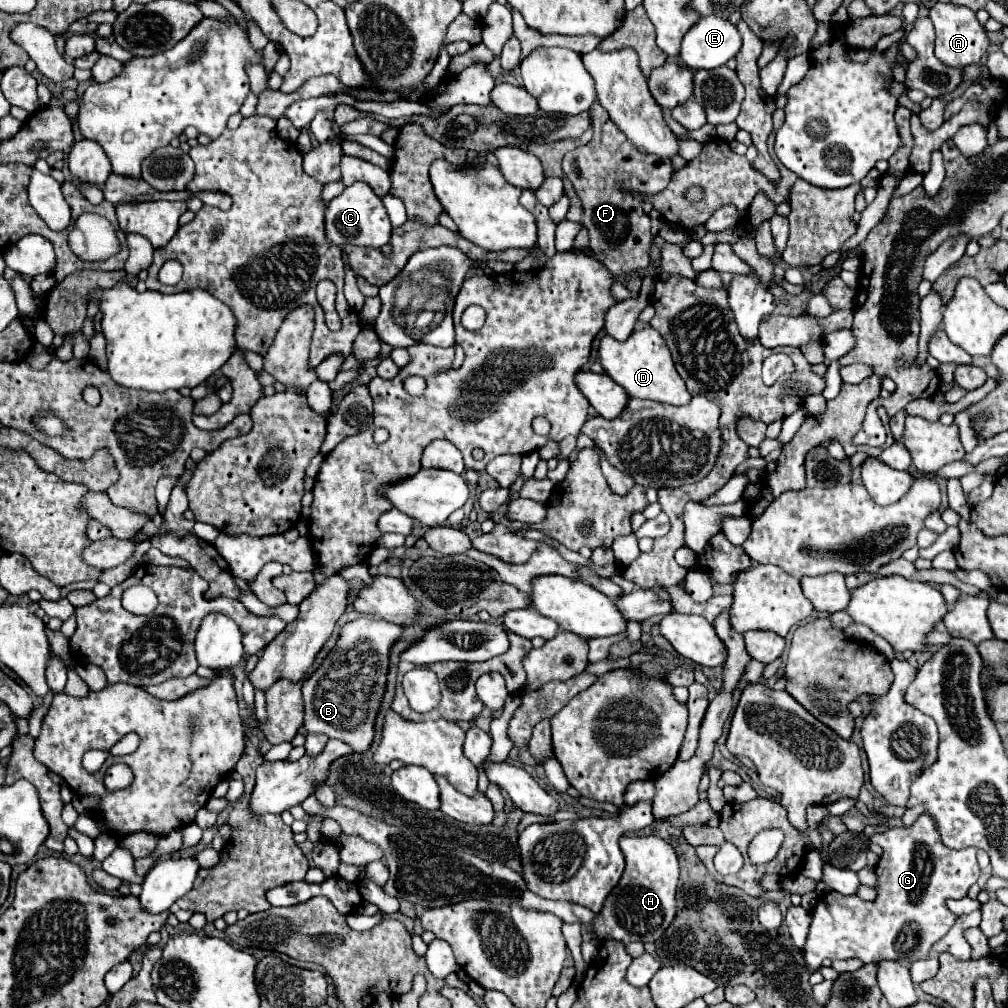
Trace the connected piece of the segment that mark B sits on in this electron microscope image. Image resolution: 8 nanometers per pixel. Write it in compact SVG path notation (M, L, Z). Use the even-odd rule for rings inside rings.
M360 616L352 622L346 622L340 632L334 648L326 654L324 662L306 678L304 692L304 728L308 732L322 732L328 738L348 742L356 752L364 752L374 742L376 714L380 710L386 676L390 668L390 648L402 638L402 626Z

